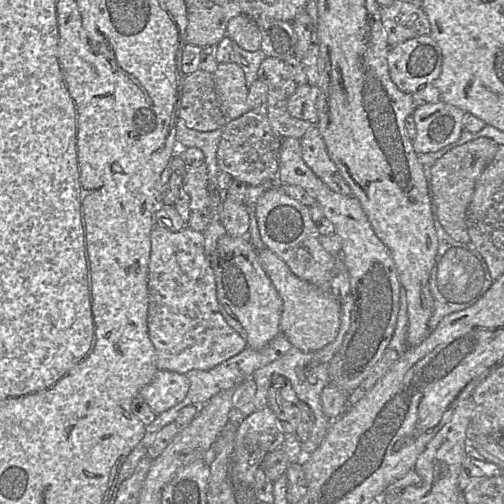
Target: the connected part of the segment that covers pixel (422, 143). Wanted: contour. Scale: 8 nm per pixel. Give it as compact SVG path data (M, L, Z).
M442 100L424 103L416 108L412 116L416 135L412 140L417 154L431 153L454 143L461 135L465 112Z

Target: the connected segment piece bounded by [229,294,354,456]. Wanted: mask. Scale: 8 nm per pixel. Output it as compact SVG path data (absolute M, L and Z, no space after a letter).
M349 294L343 301L341 301L339 331L336 338L330 344L313 352L303 352L292 346L291 349L280 358L256 370L251 376L251 379L256 383L256 394L253 401L241 408L233 408L229 413L229 422L239 424L244 418L253 412L268 407L268 390L271 386L271 380L273 376L283 376L290 382L298 399L302 403L308 405L314 415L314 423L311 428L309 438L307 441L302 443L303 456L313 453L322 443L332 422L323 412L321 393L324 387L330 382L329 365L334 355L340 349L344 337L350 328L351 312L353 307L354 298L351 294Z

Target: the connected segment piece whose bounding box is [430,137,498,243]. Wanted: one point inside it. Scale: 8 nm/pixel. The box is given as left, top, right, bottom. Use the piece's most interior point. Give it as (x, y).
(453, 176)

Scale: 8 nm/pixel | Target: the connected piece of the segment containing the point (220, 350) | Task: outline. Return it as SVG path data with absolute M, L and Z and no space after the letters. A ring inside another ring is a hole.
M154 226L150 243L147 324L149 338L155 348L157 369L180 374L194 369L210 370L243 351L247 347L246 341L228 325L221 313L214 272L204 251L203 233L188 226L178 232Z

